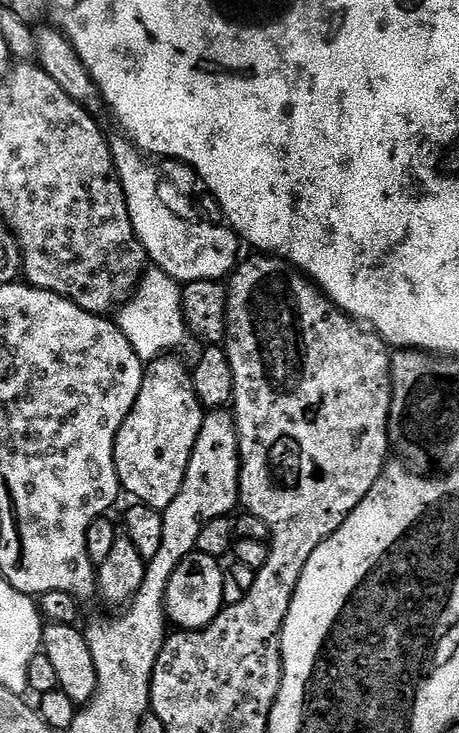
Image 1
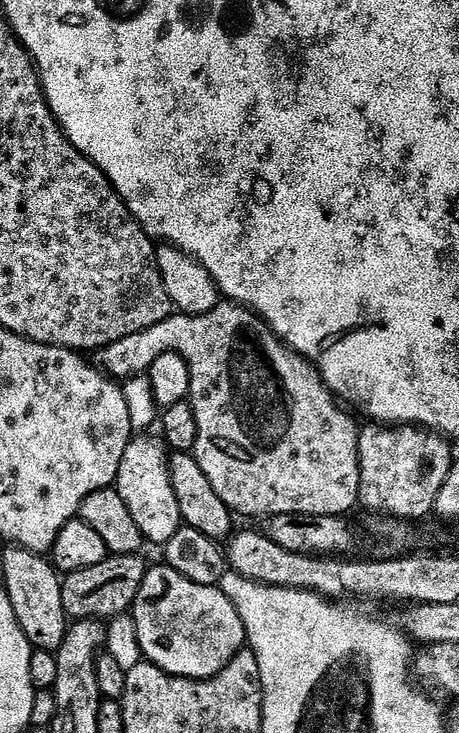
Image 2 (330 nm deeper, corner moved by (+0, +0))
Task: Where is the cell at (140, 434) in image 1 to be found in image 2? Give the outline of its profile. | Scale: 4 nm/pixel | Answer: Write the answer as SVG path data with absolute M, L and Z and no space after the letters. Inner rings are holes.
M140 435L131 440L114 485L126 506L130 506L130 514L134 514L134 522L138 522L138 530L142 530L145 541L157 546L168 544L182 527L178 498L172 485L170 460L167 455L164 457L165 445L160 444Z

